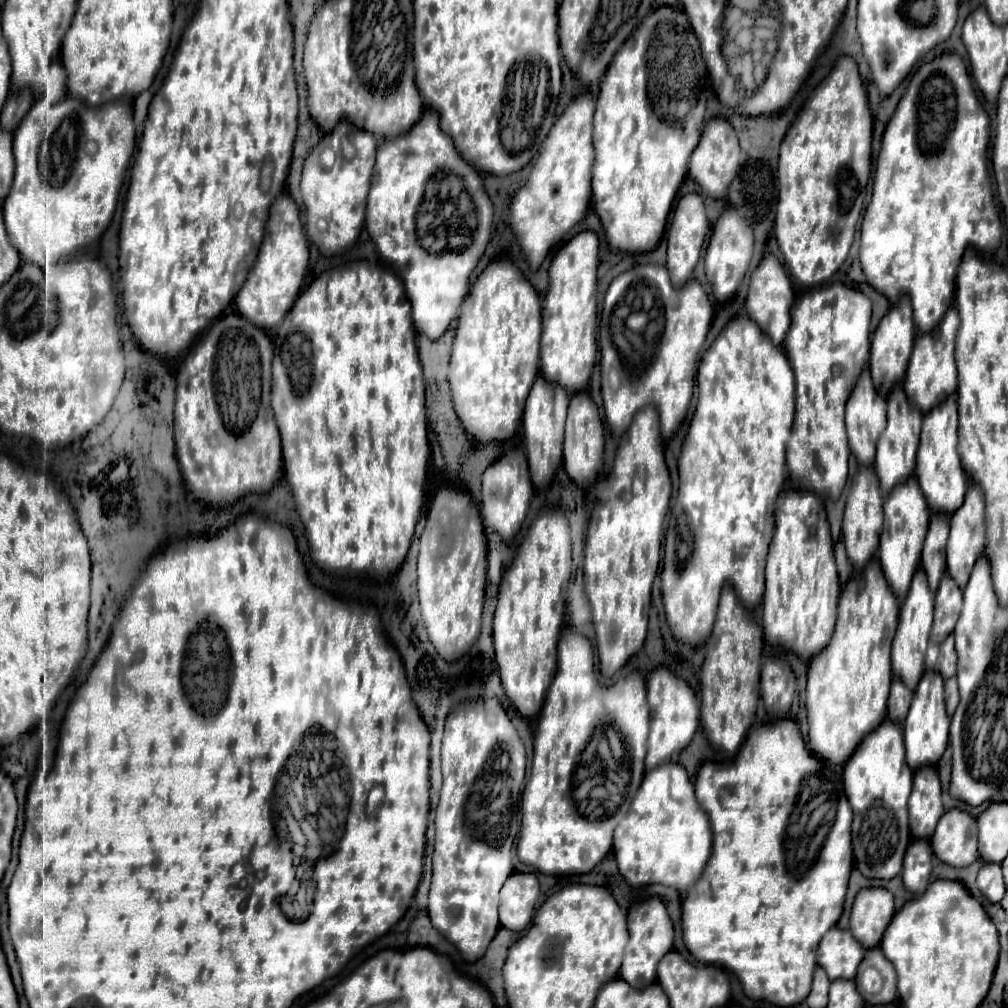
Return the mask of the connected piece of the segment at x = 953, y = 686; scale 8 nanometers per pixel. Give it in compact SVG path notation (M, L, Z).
M950 678L944 682L944 696L946 696L946 712L948 712L948 716L952 716L958 706L958 700L960 700L956 678Z

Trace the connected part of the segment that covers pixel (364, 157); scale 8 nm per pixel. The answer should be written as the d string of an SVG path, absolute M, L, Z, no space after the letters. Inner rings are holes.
M344 120L334 128L334 132L330 136L324 136L324 140L320 142L320 146L308 156L306 164L304 164L304 172L302 172L302 182L300 182L300 192L302 192L302 200L304 200L304 208L306 208L306 234L310 238L310 242L320 250L322 256L334 256L338 252L342 252L344 248L354 246L354 242L360 236L360 230L364 226L364 212L366 212L366 196L368 196L368 188L370 188L370 176L372 176L372 168L374 168L374 156L378 150L378 140L364 130L358 130L352 124L344 124ZM332 146L336 160L330 168L324 168L320 162L320 154L322 150L328 150Z

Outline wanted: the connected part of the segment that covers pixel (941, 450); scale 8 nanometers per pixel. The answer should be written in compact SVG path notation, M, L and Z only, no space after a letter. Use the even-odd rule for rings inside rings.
M948 398L940 408L932 408L924 416L922 438L916 458L916 480L922 488L928 508L932 514L942 514L946 518L952 518L952 514L964 504L964 494L968 488L968 478L960 468L960 458L956 452L956 428L958 428L956 402L954 398Z

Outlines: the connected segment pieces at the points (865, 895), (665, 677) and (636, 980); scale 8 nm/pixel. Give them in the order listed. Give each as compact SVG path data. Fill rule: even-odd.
M866 888L856 896L850 932L862 948L878 948L880 940L894 916L894 898L886 888Z
M658 668L648 680L648 706L650 706L650 734L648 734L648 754L646 770L656 768L658 764L670 760L674 752L680 752L692 740L698 728L700 708L694 696L694 690L670 670Z
M650 898L646 902L632 906L628 910L628 932L630 932L630 944L626 946L624 964L620 968L620 978L628 982L632 988L642 990L656 982L656 966L662 960L662 956L672 950L674 928L668 918L664 902L658 898Z

